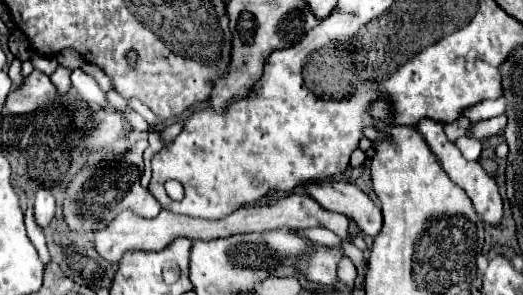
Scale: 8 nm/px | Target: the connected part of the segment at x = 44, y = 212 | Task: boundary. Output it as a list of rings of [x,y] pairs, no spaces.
[[[38,188],[36,196],[34,196],[34,216],[36,216],[36,224],[40,228],[48,226],[52,216],[56,212],[56,204],[54,204],[54,196],[50,194],[50,190],[46,188]]]

